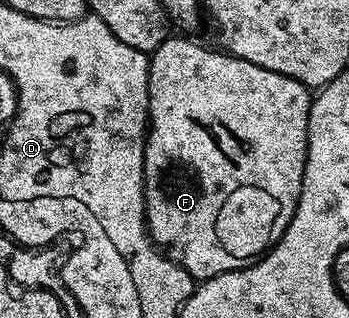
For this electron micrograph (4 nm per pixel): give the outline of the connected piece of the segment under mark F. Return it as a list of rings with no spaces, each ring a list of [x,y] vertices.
[[[170,36],[166,38],[164,44],[153,51],[149,60],[149,121],[147,123],[147,133],[145,135],[145,220],[149,237],[153,239],[153,245],[173,262],[178,262],[182,268],[192,276],[194,280],[204,280],[214,278],[223,272],[232,270],[242,270],[244,266],[251,266],[258,258],[266,252],[272,250],[273,245],[281,239],[283,232],[288,228],[289,222],[293,218],[293,213],[297,207],[297,201],[301,195],[301,185],[305,175],[305,157],[309,151],[309,107],[311,105],[311,90],[299,80],[291,80],[279,72],[271,72],[267,68],[259,68],[259,64],[251,64],[247,60],[239,60],[233,54],[227,54],[220,49],[208,50],[205,46],[200,46],[197,42],[192,42],[189,36]]]

